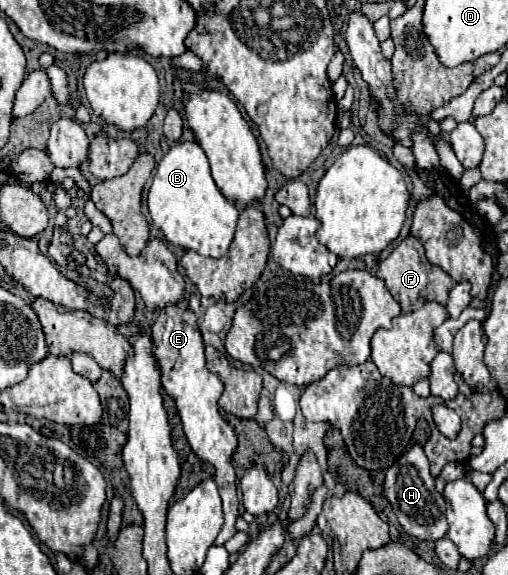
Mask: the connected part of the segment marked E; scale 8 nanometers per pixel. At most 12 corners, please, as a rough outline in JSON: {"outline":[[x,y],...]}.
{"outline":[[167,305],[151,327],[161,385],[193,453],[215,467],[225,525],[237,529],[233,427],[205,367],[197,315]]}

